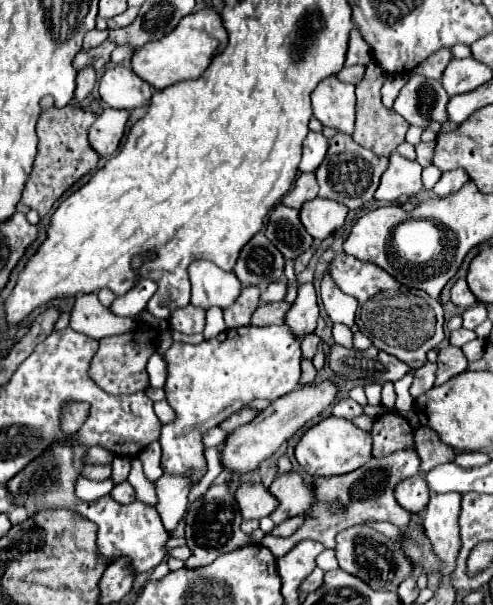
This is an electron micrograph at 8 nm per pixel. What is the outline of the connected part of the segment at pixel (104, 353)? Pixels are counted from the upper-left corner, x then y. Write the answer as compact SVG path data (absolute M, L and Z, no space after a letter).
M137 327L135 331L123 333L123 335L111 335L99 339L99 349L91 361L91 377L103 391L111 395L125 395L125 393L137 393L145 391L149 387L149 375L147 375L147 359L157 351L159 331L149 327Z

